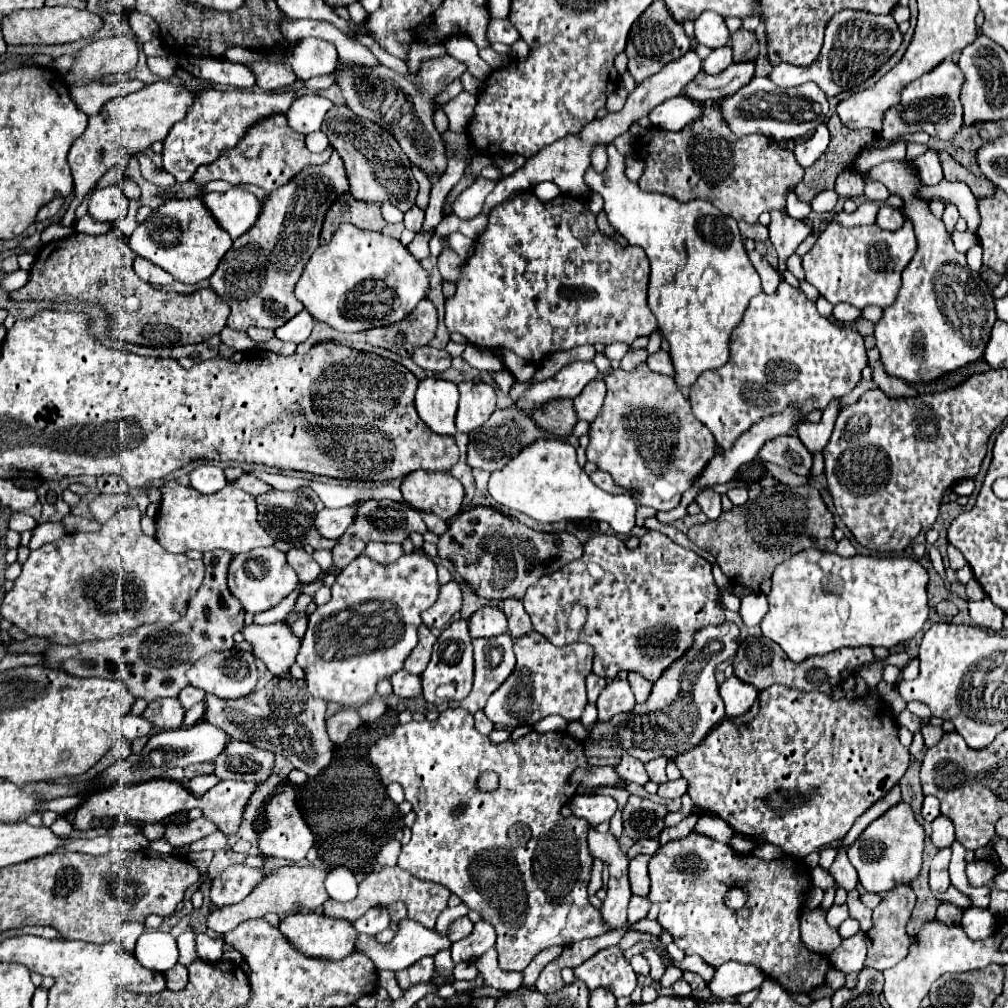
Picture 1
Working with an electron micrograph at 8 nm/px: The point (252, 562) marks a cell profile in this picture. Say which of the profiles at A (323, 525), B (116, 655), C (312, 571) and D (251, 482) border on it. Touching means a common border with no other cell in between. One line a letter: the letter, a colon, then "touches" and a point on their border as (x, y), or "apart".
A: apart
B: touches (230, 589)
C: touches (292, 568)
D: apart

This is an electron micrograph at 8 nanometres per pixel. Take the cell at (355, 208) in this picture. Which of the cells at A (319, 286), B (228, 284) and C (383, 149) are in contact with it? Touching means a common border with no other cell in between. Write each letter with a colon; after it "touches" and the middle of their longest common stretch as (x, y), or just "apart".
A: touches (352, 224)
B: touches (327, 214)
C: touches (361, 200)

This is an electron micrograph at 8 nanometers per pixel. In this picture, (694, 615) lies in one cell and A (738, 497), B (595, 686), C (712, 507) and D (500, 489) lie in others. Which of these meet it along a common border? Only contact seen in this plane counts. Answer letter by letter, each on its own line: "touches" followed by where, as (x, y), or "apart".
A: apart
B: touches (598, 675)
C: apart
D: touches (616, 535)

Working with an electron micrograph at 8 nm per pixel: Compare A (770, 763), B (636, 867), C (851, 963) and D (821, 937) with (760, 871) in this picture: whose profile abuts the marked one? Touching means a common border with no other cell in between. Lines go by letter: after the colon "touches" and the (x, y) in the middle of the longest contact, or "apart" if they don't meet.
A: touches (794, 857)
B: touches (649, 876)
C: touches (829, 961)
D: touches (802, 941)

